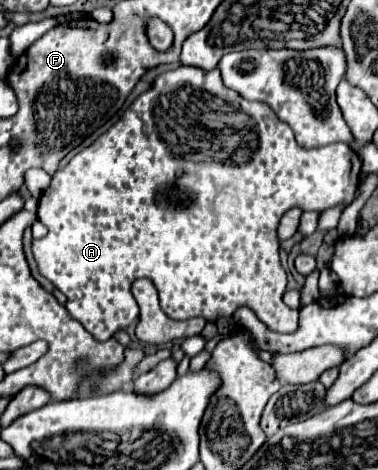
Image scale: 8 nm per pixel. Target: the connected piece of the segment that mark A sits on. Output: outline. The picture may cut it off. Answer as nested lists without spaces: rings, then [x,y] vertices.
[[[180,65],[172,71],[160,73],[154,79],[152,87],[132,103],[132,107],[120,117],[118,123],[114,123],[106,133],[102,133],[92,145],[76,153],[64,169],[58,169],[54,173],[46,195],[40,197],[40,207],[38,207],[38,219],[48,227],[48,235],[44,239],[32,241],[32,253],[40,273],[66,295],[68,299],[66,309],[70,317],[80,321],[82,327],[96,341],[108,341],[116,331],[128,327],[138,319],[140,310],[130,291],[130,285],[140,277],[148,277],[156,285],[156,289],[160,291],[160,307],[170,319],[184,321],[192,317],[204,317],[206,321],[218,321],[222,317],[232,317],[232,313],[240,305],[246,305],[258,315],[258,319],[264,321],[264,325],[270,331],[294,333],[298,329],[298,309],[292,311],[282,303],[282,295],[286,291],[286,271],[280,265],[280,243],[276,237],[276,227],[282,215],[294,207],[302,211],[316,211],[316,213],[322,213],[338,205],[348,207],[356,197],[360,169],[362,169],[360,157],[346,143],[332,143],[322,149],[300,147],[296,143],[294,131],[284,121],[280,121],[278,115],[274,115],[266,103],[248,101],[236,91],[228,89],[220,79],[218,69],[204,71],[190,65]]]

